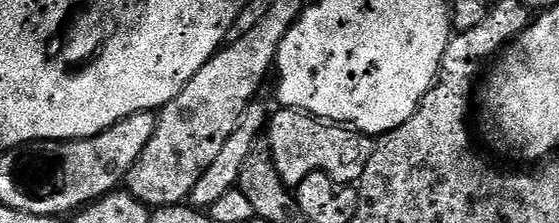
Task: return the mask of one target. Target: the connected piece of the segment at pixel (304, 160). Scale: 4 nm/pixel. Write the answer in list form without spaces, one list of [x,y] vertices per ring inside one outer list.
[[[277,107],[275,111],[266,120],[266,143],[272,152],[278,178],[282,178],[288,188],[296,189],[302,178],[315,172],[325,172],[339,184],[352,186],[360,181],[366,170],[366,162],[370,162],[370,154],[376,145],[376,140],[367,132],[358,132],[351,126],[318,120],[297,108]]]

